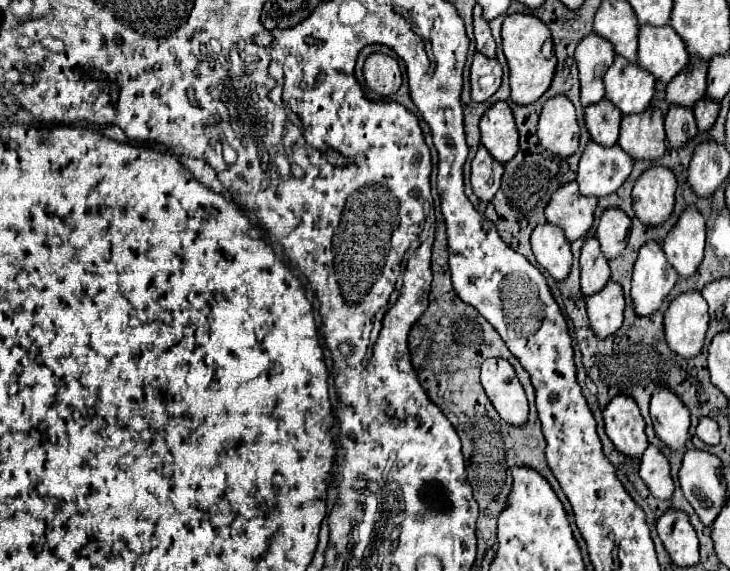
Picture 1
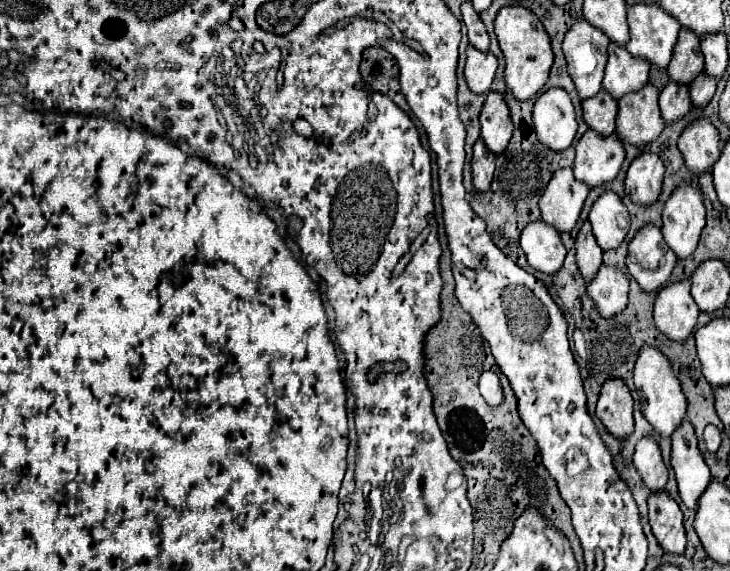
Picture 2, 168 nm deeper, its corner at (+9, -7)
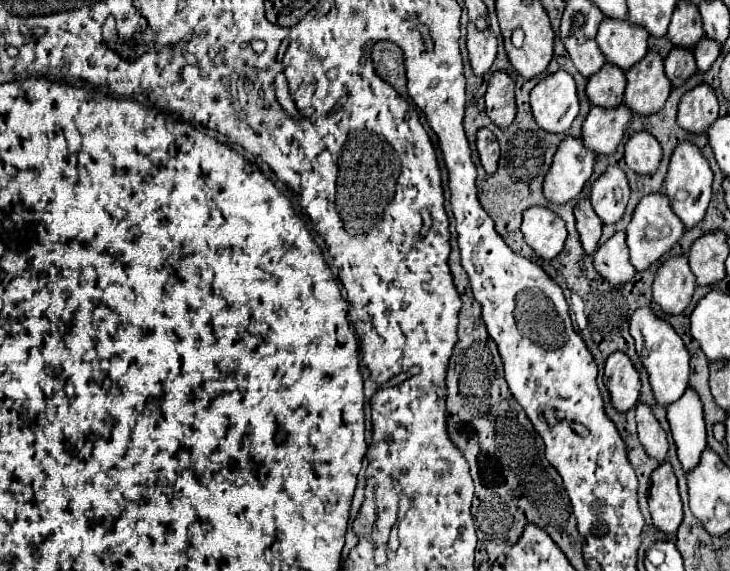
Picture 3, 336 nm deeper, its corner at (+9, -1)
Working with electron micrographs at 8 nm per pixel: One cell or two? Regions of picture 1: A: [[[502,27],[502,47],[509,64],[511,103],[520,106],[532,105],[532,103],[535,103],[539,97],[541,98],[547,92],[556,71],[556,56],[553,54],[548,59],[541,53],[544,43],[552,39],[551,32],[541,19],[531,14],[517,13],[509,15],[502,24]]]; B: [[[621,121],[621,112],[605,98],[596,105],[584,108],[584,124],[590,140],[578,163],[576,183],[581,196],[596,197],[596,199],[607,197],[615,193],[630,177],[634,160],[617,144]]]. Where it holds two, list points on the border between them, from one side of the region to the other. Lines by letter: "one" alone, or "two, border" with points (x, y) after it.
A: one
B: two, border (590, 140), (602, 146), (616, 144)

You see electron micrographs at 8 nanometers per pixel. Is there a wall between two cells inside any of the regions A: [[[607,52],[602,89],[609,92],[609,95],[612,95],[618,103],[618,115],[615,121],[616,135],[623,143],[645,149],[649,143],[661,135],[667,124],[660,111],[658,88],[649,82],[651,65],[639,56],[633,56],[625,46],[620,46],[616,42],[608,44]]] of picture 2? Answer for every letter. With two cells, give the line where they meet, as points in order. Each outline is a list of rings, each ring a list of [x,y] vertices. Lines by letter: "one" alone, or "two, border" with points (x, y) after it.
A: two, border (648, 81), (635, 91), (625, 93), (617, 100)

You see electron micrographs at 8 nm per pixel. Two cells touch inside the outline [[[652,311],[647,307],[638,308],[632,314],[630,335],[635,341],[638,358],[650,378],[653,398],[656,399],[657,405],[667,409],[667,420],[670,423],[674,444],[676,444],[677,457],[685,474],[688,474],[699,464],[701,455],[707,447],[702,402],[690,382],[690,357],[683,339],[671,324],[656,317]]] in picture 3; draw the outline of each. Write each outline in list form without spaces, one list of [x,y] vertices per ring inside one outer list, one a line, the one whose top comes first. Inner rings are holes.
[[[645,307],[638,308],[630,320],[630,335],[636,344],[638,358],[649,376],[653,398],[657,405],[668,409],[671,403],[677,402],[684,394],[690,382],[689,352],[686,351],[683,339],[676,333],[671,324],[661,320]]]
[[[692,385],[677,402],[668,406],[667,416],[678,460],[688,474],[699,464],[707,447],[702,402]]]

